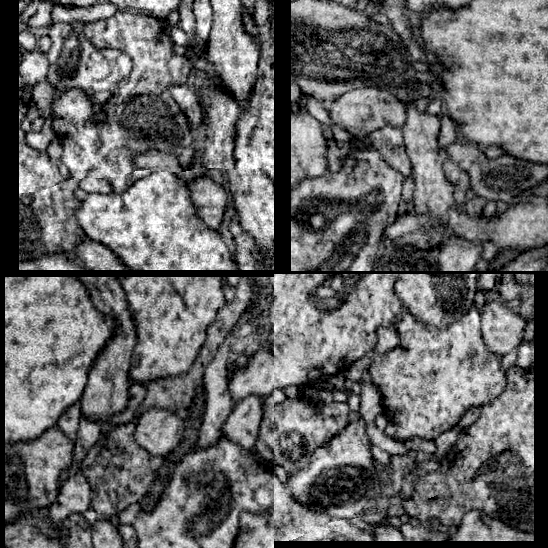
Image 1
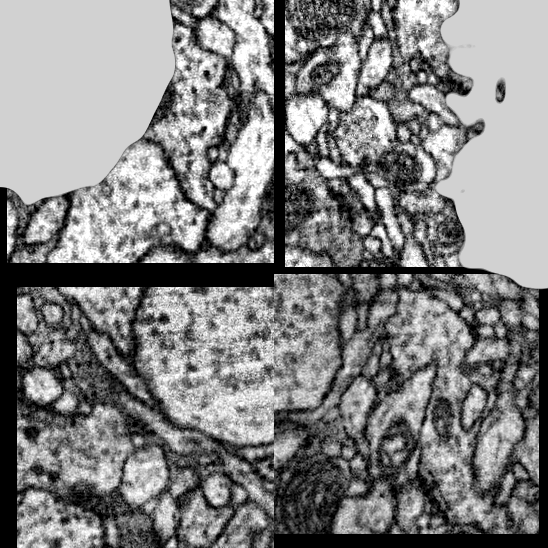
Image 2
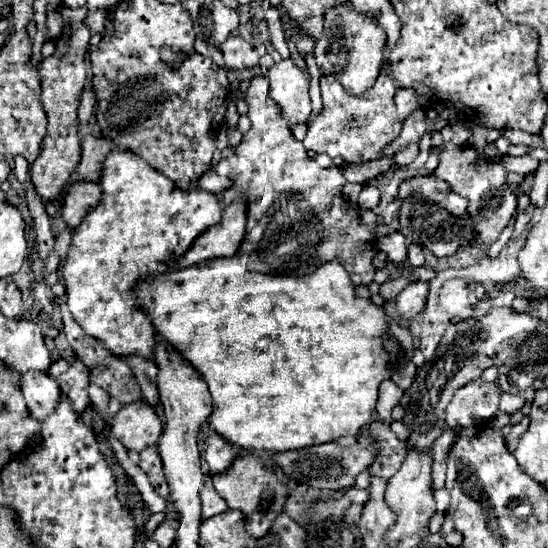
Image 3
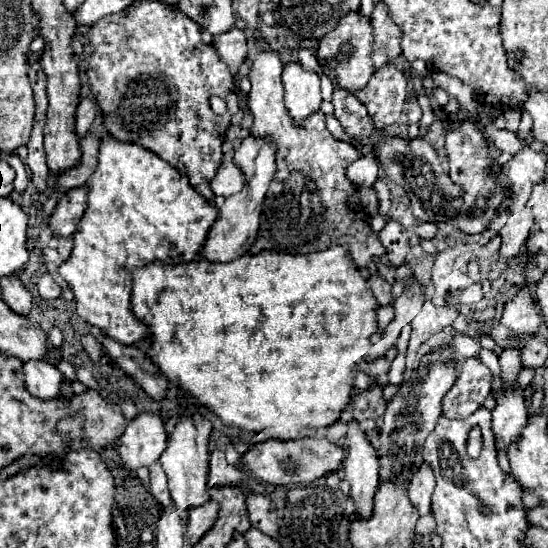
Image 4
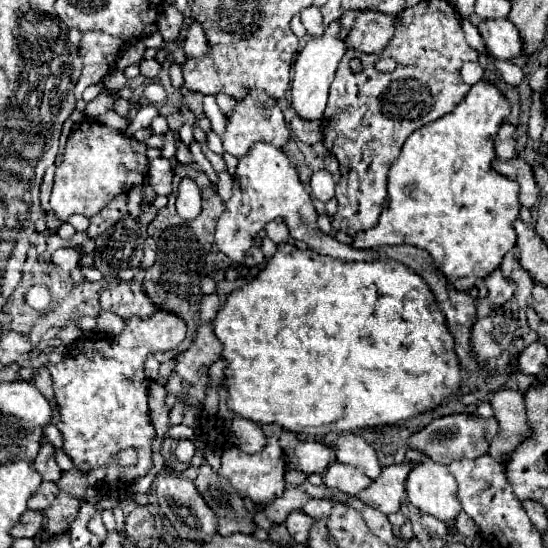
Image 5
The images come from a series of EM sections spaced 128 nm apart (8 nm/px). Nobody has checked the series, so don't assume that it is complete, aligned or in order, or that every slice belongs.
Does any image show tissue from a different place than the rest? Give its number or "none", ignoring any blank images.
none

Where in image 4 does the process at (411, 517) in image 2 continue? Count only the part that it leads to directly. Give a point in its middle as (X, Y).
(421, 484)

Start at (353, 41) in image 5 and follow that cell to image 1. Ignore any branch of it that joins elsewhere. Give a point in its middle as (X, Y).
(33, 68)

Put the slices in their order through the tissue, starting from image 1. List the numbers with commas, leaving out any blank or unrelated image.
1, 3, 4, 2, 5

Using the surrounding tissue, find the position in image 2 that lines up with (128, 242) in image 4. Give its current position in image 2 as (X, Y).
(124, 238)

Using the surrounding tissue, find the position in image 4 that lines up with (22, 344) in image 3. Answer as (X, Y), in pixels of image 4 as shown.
(30, 347)

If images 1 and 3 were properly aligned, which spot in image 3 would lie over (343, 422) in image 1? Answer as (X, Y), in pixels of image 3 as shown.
(450, 163)

